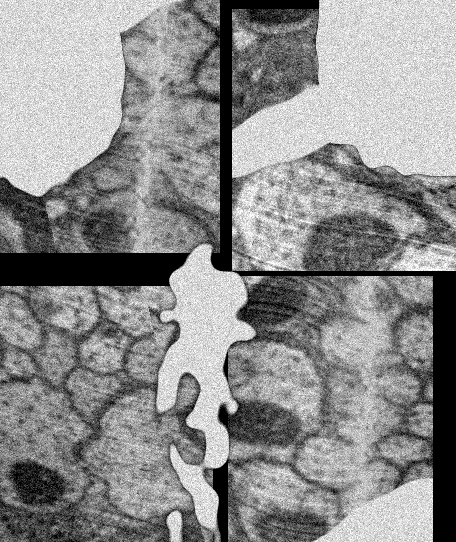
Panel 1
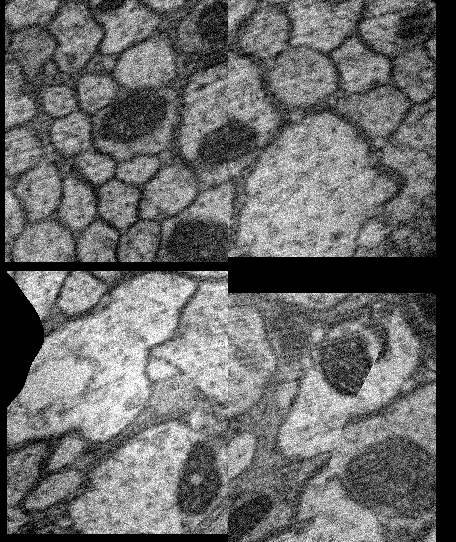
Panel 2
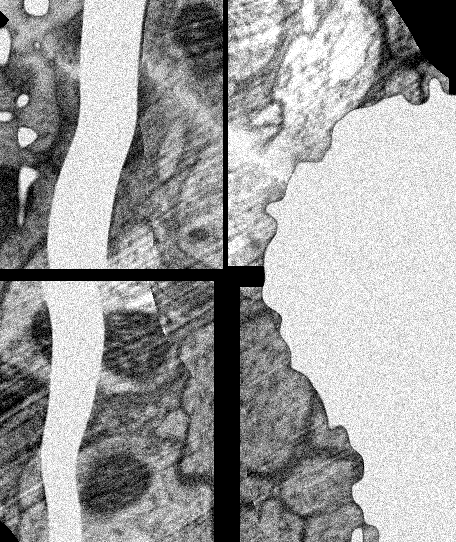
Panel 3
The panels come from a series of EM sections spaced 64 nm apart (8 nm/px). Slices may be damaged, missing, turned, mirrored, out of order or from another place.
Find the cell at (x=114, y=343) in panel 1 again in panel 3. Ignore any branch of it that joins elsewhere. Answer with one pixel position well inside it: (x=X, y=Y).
(x=274, y=525)

